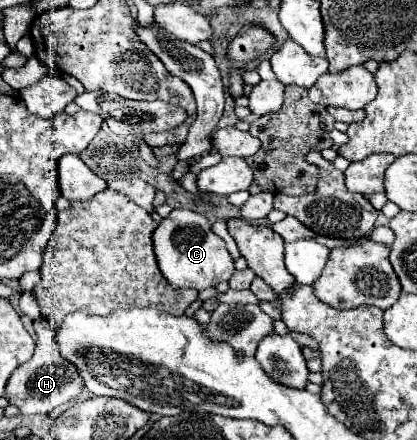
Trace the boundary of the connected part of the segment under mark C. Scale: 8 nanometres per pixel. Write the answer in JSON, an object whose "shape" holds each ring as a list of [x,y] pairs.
{"shape":[[[172,210],[170,216],[158,224],[152,240],[158,268],[174,288],[214,288],[216,284],[226,282],[234,272],[234,262],[222,238],[212,232],[212,226],[202,214],[196,214],[192,210]]]}

